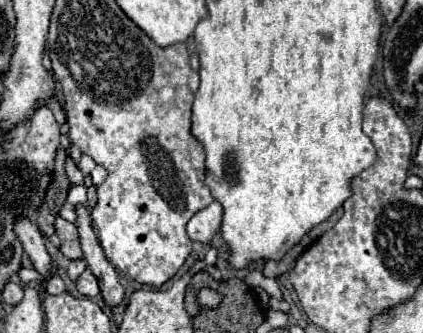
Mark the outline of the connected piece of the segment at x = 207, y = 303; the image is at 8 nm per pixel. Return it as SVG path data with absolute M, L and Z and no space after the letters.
M202 289L198 295L198 301L202 307L216 307L220 303L220 295L214 293L212 289Z

